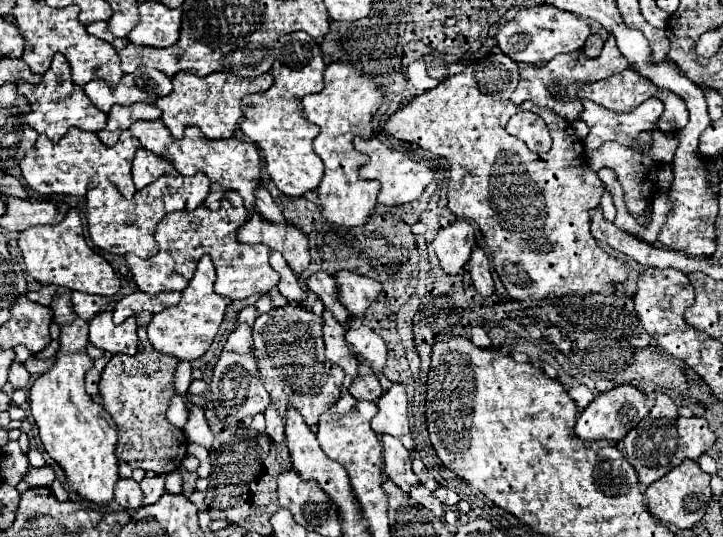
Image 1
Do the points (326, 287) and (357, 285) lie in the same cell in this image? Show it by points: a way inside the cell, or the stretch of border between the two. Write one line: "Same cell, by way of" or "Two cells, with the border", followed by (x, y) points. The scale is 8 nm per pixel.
Two cells, with the border (334, 276), (336, 282), (338, 283), (340, 302), (348, 309), (348, 312), (350, 312), (351, 316)

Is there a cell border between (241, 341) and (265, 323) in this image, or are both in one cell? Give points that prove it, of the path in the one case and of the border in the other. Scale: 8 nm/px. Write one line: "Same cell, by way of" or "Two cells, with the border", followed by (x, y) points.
Two cells, with the border (252, 327), (253, 347), (259, 377), (266, 392), (270, 395), (271, 403)

